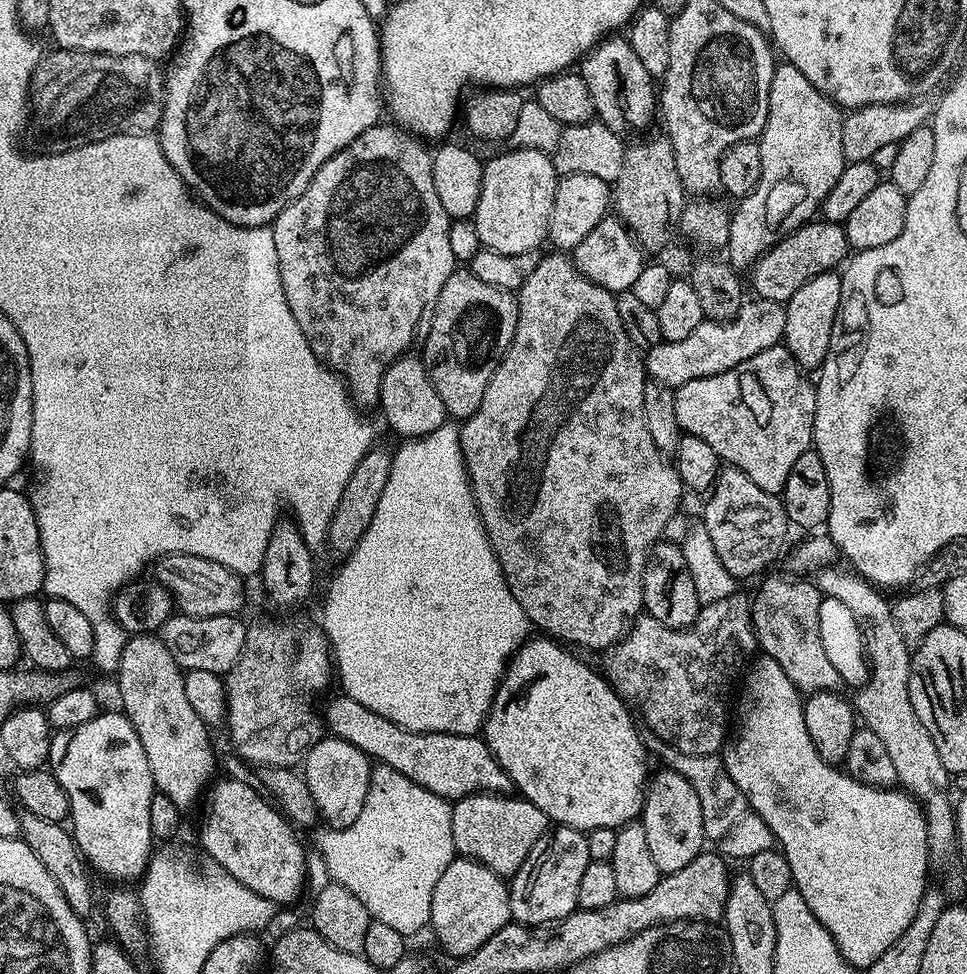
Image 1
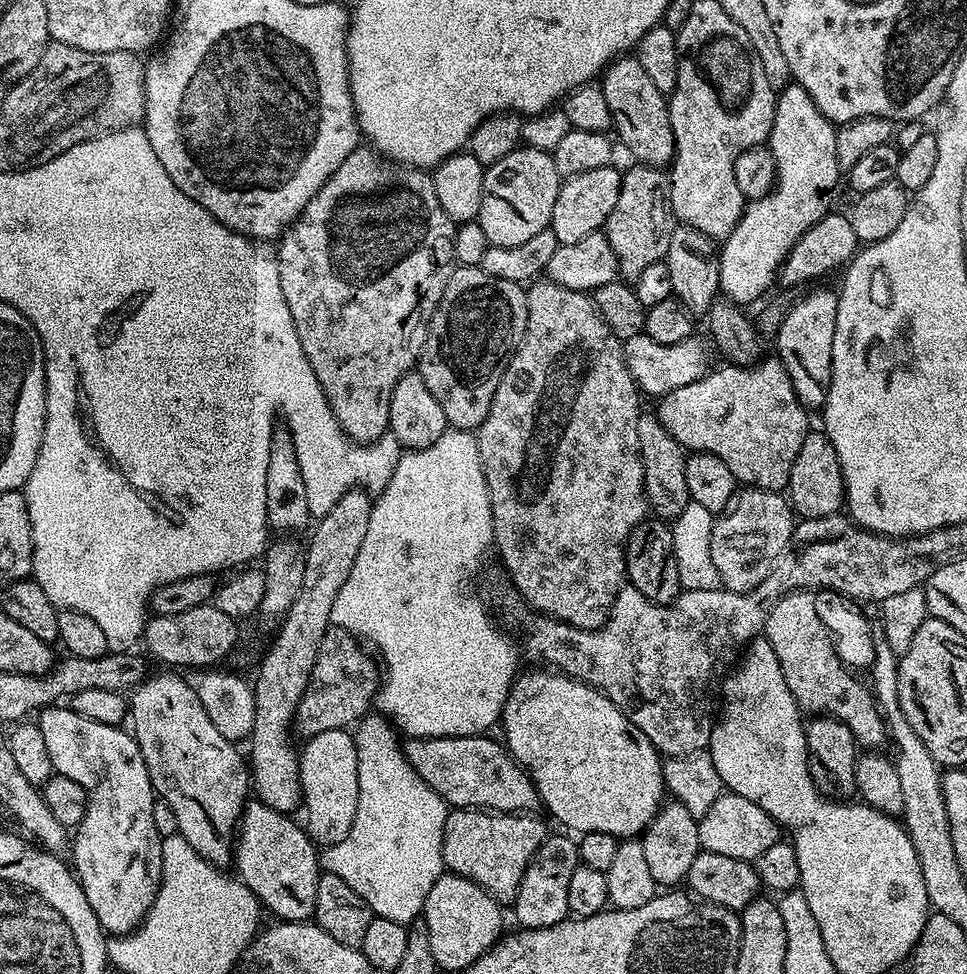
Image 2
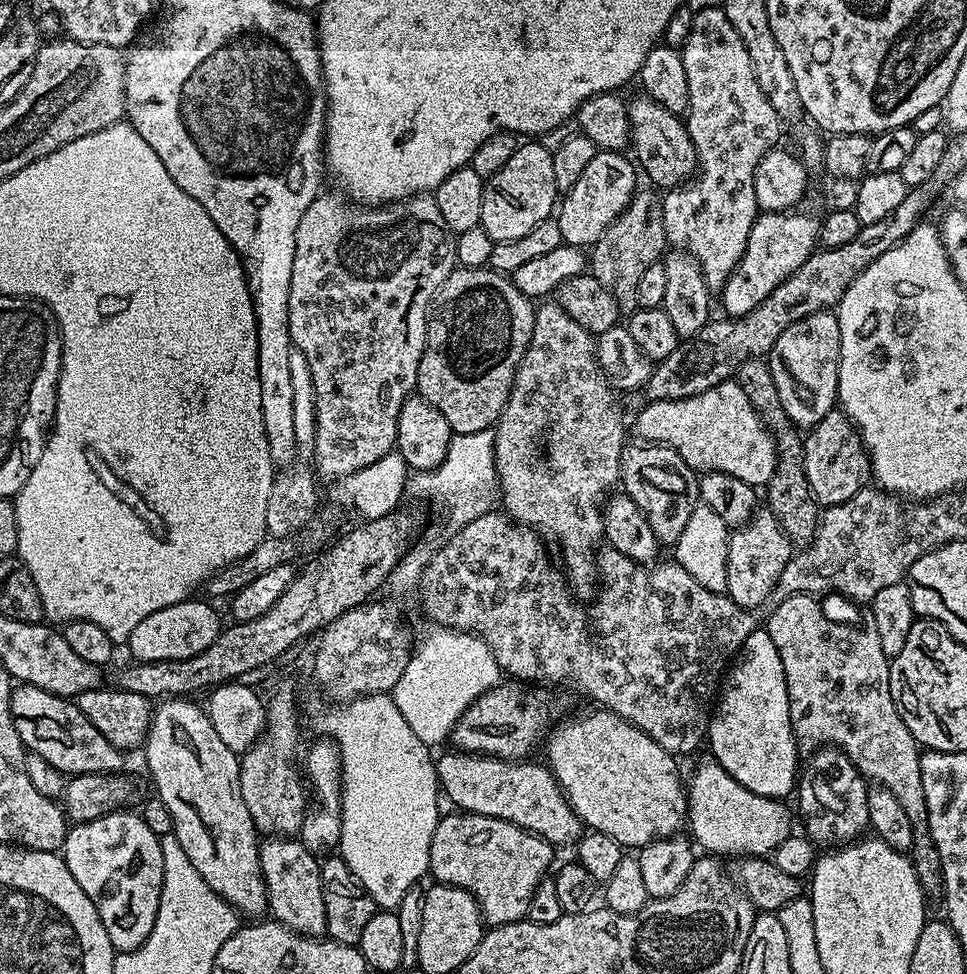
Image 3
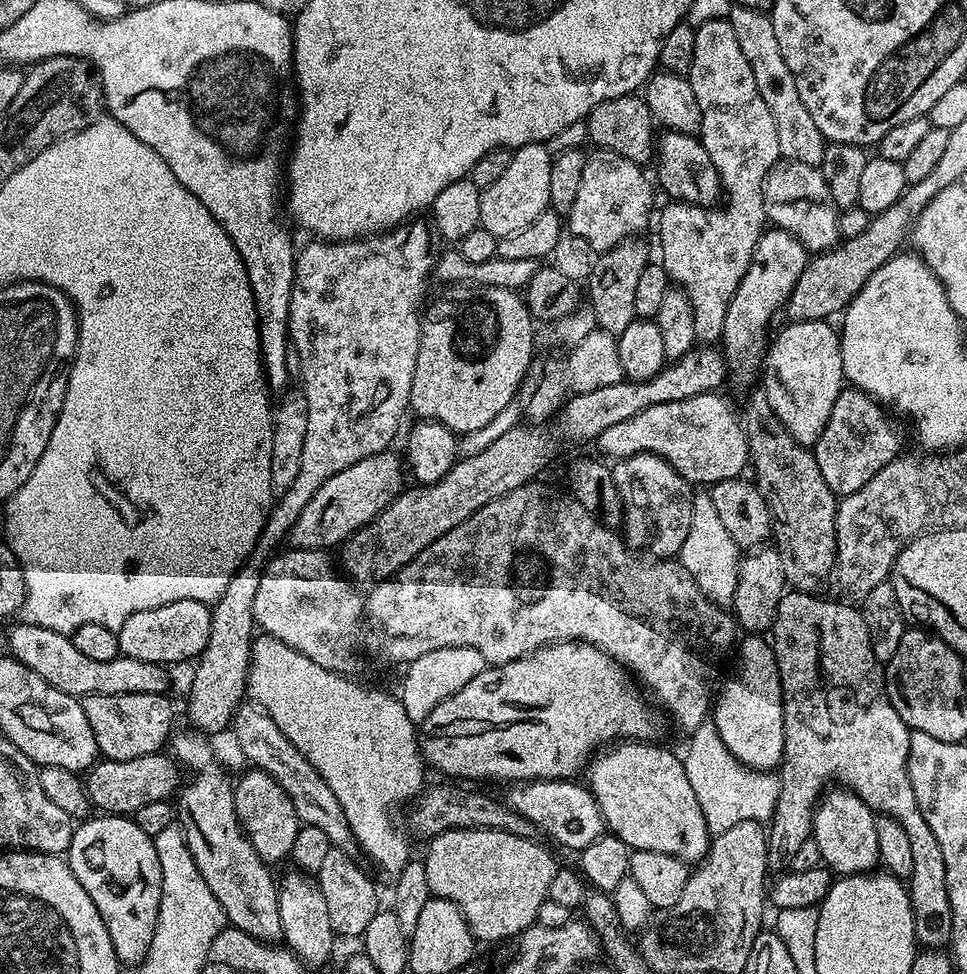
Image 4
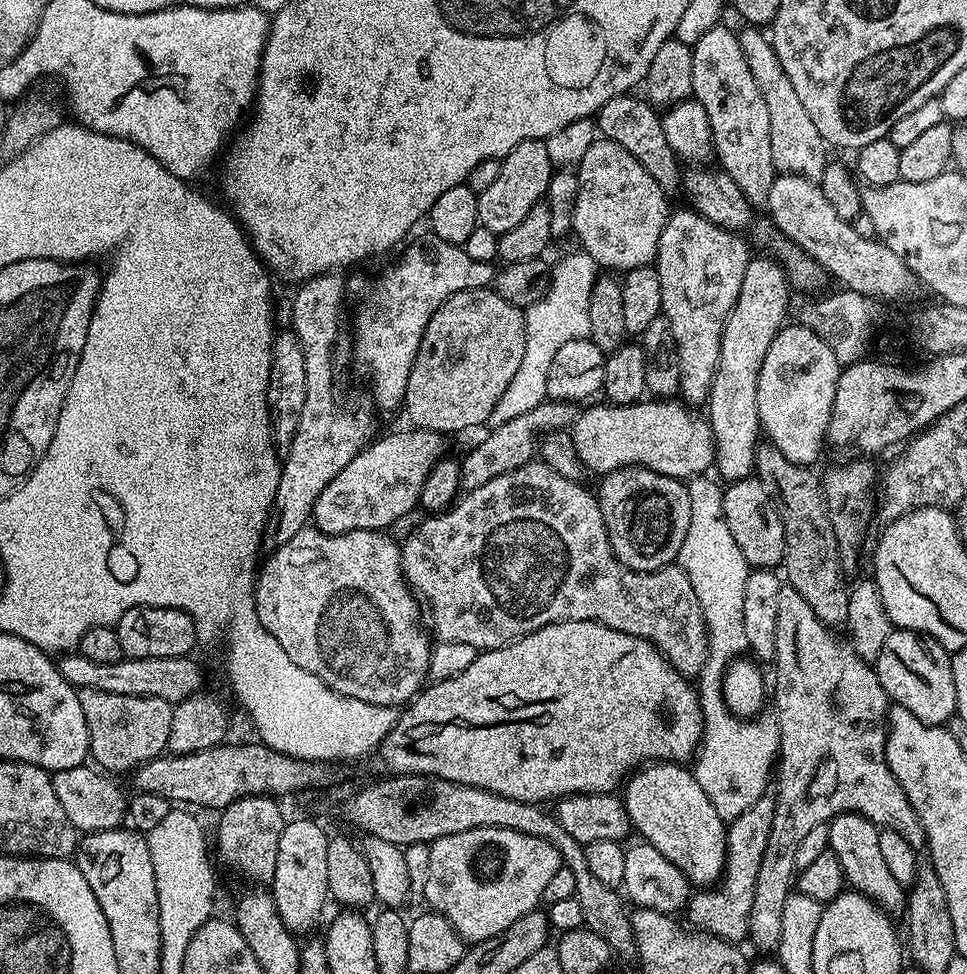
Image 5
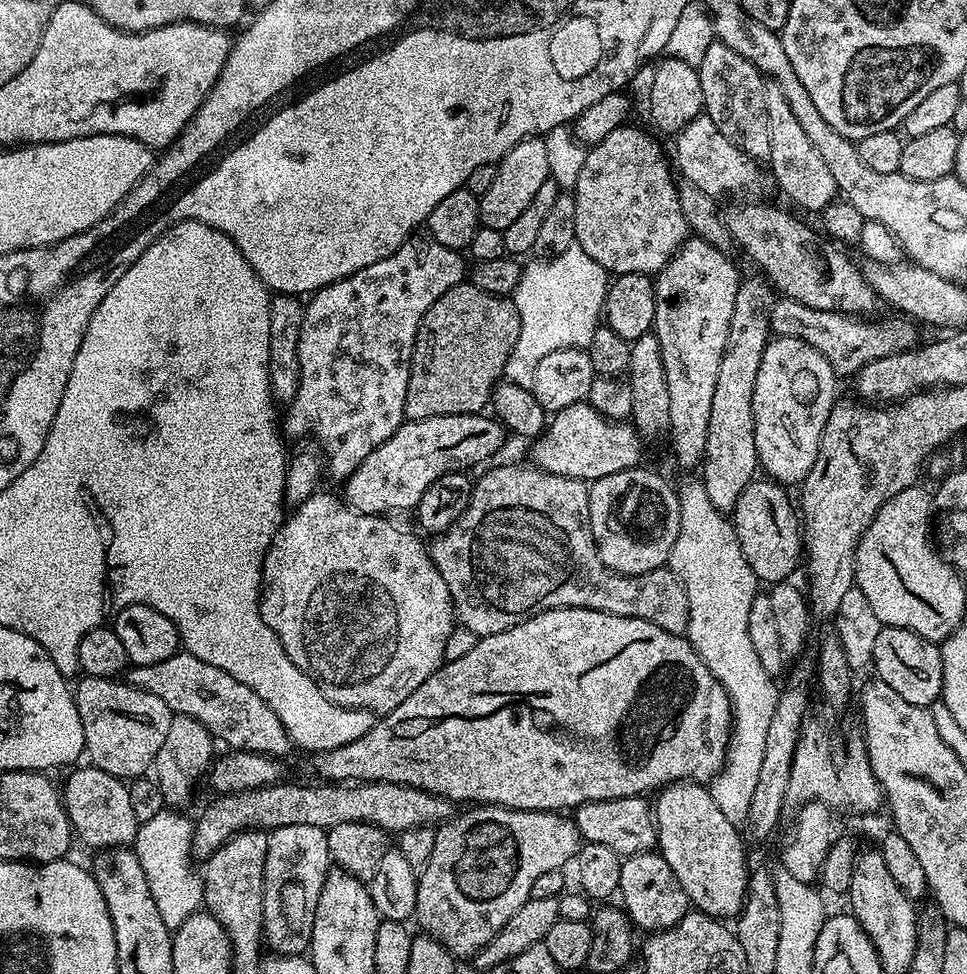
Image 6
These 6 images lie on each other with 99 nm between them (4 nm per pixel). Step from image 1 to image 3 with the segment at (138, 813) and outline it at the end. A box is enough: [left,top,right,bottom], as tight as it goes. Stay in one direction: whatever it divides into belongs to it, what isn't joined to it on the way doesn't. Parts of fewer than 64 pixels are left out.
[12,684,162,953]

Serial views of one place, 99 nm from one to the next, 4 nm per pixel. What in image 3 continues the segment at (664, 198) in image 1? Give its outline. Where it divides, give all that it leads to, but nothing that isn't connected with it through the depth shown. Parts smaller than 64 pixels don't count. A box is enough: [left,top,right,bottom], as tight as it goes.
[590,191,669,314]

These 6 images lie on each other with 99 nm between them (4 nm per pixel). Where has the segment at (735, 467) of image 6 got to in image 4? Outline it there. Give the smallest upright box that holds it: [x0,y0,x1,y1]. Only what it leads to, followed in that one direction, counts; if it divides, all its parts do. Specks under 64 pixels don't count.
[722,226,810,384]

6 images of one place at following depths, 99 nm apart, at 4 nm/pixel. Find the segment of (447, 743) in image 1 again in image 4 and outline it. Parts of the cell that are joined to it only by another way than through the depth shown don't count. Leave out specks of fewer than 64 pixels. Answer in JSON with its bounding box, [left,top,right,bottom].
[506,780,606,854]

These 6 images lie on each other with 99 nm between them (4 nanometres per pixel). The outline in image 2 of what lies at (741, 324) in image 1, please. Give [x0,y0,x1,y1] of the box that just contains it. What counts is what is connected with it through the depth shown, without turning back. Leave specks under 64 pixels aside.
[623,334,713,398]

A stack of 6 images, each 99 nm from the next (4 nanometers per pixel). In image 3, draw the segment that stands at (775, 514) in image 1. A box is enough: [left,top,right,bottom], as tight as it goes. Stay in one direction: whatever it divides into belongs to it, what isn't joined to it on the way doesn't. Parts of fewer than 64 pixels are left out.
[726,510,794,610]

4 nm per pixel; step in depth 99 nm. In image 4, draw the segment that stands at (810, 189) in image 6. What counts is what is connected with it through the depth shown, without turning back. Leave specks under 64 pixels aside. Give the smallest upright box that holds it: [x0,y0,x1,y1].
[726,7,826,166]

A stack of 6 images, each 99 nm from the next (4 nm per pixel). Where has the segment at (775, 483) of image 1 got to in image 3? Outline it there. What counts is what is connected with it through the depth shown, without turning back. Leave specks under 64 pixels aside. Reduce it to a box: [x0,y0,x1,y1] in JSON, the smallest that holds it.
[636,379,776,486]

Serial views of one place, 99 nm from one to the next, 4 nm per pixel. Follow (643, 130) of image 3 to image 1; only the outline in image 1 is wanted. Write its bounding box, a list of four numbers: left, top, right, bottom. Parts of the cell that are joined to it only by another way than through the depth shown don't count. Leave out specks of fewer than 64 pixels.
[578,35,658,135]

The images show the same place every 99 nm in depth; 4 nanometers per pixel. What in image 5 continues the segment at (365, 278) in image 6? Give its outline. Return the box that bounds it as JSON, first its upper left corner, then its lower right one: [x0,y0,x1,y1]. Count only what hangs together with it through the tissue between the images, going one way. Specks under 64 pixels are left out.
[350,235,497,412]

